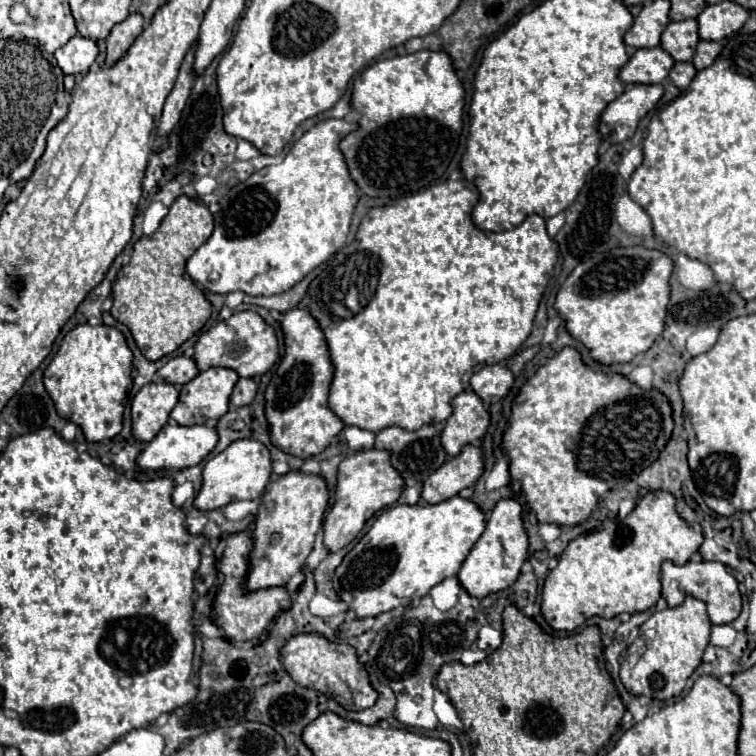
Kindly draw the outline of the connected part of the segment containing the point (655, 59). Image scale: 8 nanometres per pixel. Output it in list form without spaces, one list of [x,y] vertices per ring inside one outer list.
[[[660,46],[640,48],[618,72],[618,78],[624,84],[660,84],[668,76],[672,66],[674,66],[672,56],[664,52]]]

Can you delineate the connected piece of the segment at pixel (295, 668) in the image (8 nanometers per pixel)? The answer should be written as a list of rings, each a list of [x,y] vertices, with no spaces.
[[[298,634],[282,646],[280,660],[298,686],[318,690],[324,696],[330,696],[332,700],[342,704],[346,710],[366,710],[374,706],[378,698],[378,692],[370,686],[368,674],[358,662],[354,648],[348,644],[328,642],[320,634]]]

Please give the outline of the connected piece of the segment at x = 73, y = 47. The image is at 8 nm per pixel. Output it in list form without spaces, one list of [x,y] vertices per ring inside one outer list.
[[[76,34],[74,38],[68,40],[68,44],[58,48],[54,56],[58,60],[58,66],[64,70],[64,74],[84,74],[90,70],[98,52],[100,50],[96,40]]]

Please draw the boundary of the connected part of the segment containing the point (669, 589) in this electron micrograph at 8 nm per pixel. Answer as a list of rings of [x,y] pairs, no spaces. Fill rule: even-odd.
[[[664,560],[660,568],[660,580],[662,580],[662,596],[670,608],[682,604],[686,596],[694,596],[708,606],[708,616],[712,624],[730,624],[742,610],[738,580],[720,562],[698,562],[698,564],[686,562],[682,566],[676,566],[670,560]]]

